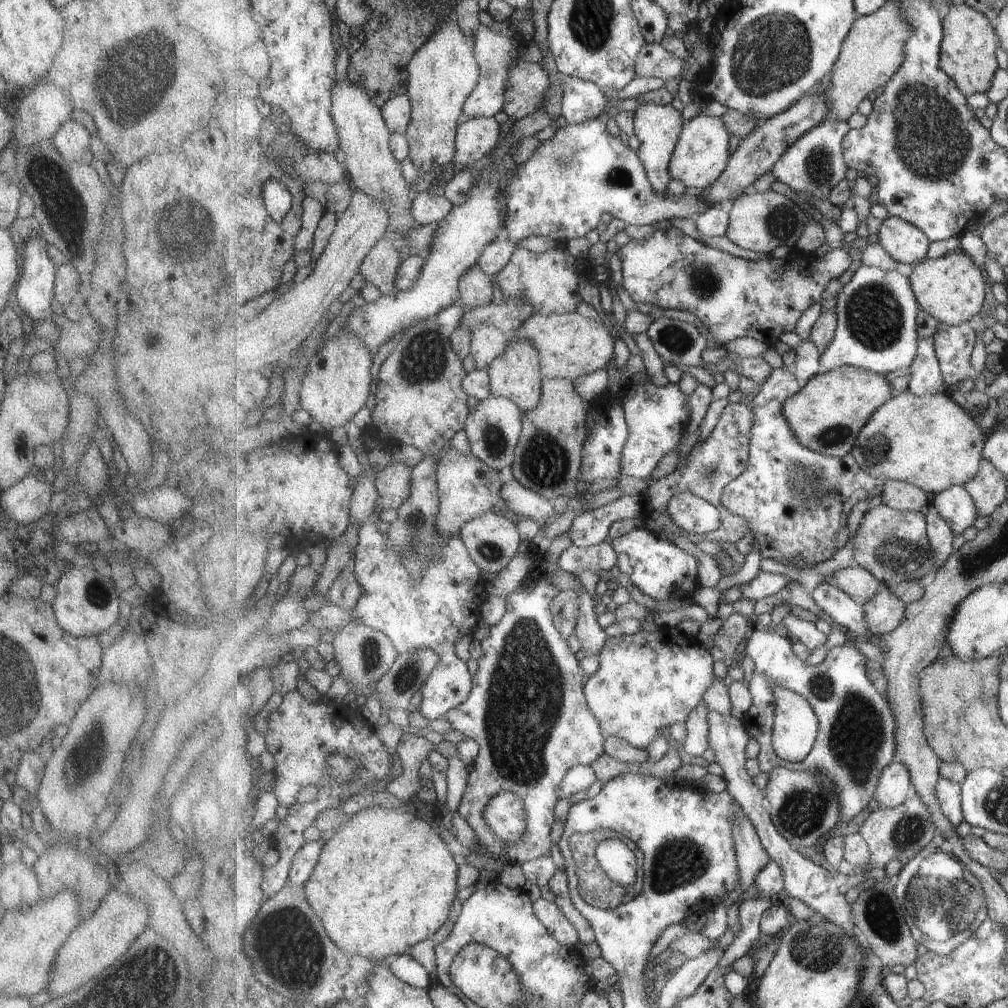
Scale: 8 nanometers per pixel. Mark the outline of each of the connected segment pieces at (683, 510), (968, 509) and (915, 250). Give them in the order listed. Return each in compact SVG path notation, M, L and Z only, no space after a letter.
M693 493L676 494L668 504L668 514L681 533L709 534L725 519L717 506Z
M964 485L952 486L931 498L931 504L949 522L955 534L969 530L980 517L974 498Z
M901 217L885 219L878 236L885 250L905 264L918 264L927 259L933 244L926 232Z

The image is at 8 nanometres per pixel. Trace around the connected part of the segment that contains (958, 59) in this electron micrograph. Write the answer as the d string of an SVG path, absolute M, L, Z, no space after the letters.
M961 1L953 5L944 15L944 42L941 49L941 66L949 76L956 80L957 86L965 96L983 92L987 94L992 87L996 72L1000 70L997 64L1000 36L990 18L980 10Z

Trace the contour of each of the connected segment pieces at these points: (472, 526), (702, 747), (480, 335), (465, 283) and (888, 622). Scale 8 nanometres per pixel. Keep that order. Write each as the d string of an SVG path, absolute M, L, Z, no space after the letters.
M491 510L483 516L465 523L459 536L463 539L473 560L487 574L497 574L503 568L507 568L509 562L519 554L519 546L521 546L521 534L517 530L517 526L507 518L506 511L495 512Z
M703 699L685 720L686 736L683 742L684 753L700 757L710 747L710 708Z
M479 325L472 332L470 356L477 369L488 369L490 364L507 350L511 334L500 331L493 325Z
M478 264L460 282L460 300L471 309L492 303L493 280Z
M886 588L865 606L872 634L884 635L893 632L904 622L908 603L897 596L897 593Z

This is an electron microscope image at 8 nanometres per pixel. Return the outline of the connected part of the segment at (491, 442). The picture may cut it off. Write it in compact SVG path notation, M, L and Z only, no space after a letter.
M490 396L480 401L471 410L464 428L471 452L496 471L512 466L516 459L516 448L522 435L524 413L515 401L505 397Z

